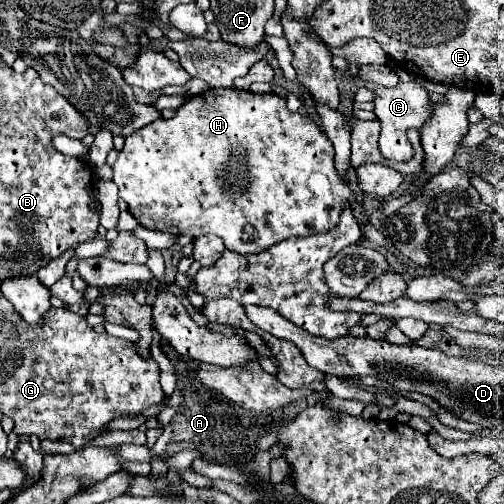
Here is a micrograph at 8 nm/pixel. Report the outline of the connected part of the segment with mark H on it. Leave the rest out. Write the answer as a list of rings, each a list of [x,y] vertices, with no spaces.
[[[209,89],[205,93],[199,93],[195,97],[189,97],[175,113],[173,119],[157,119],[155,123],[135,131],[133,135],[125,137],[125,145],[119,151],[117,161],[113,163],[113,183],[119,187],[119,197],[129,205],[129,213],[135,217],[135,221],[141,227],[165,231],[175,237],[187,235],[191,239],[197,239],[201,235],[217,235],[223,239],[225,249],[235,253],[259,253],[279,241],[285,241],[289,237],[303,237],[313,235],[315,231],[329,231],[339,221],[339,213],[343,205],[347,205],[347,199],[351,197],[351,189],[339,179],[335,165],[333,165],[333,145],[325,131],[319,129],[315,121],[309,117],[303,117],[299,113],[291,113],[285,107],[285,99],[275,93],[253,93],[247,89]]]

